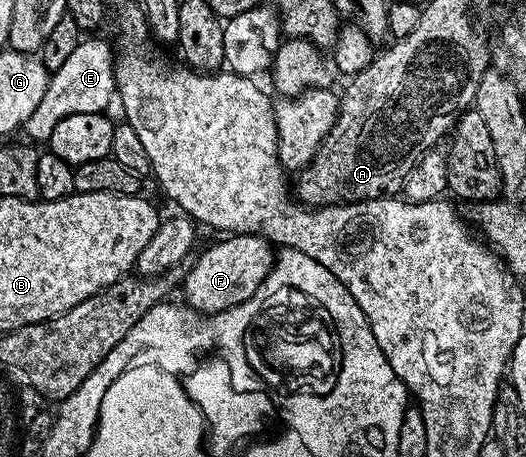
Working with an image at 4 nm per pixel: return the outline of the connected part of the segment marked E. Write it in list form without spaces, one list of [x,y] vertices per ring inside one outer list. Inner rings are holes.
[[[87,37],[80,40],[77,48],[73,49],[68,60],[59,70],[50,74],[45,94],[33,114],[24,123],[23,133],[32,142],[48,142],[53,128],[65,116],[74,113],[104,112],[107,105],[114,100],[115,89],[115,51],[114,48],[99,37]]]

